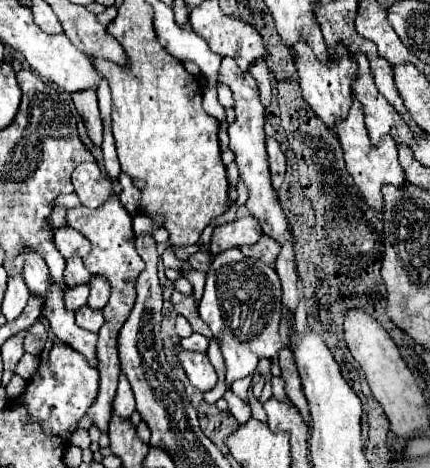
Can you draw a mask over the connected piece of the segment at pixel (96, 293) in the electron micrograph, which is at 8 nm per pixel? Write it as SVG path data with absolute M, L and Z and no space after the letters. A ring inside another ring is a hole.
M92 277L90 281L90 297L88 297L88 305L90 309L98 311L108 303L108 295L110 295L110 287L108 281L104 277Z

